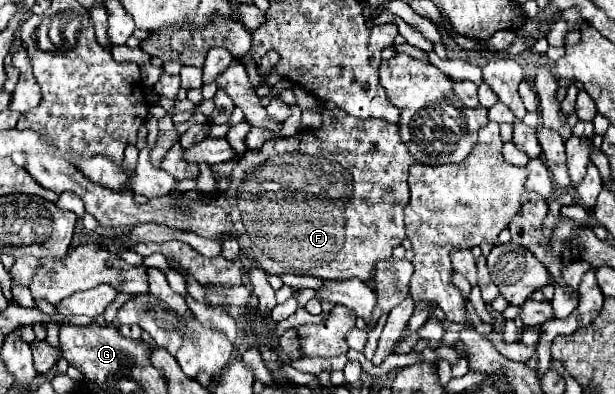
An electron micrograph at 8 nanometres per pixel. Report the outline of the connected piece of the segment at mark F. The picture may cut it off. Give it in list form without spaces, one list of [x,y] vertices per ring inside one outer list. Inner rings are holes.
[[[324,108],[322,126],[316,130],[302,128],[290,138],[272,138],[264,142],[260,150],[246,150],[240,160],[210,166],[214,180],[230,180],[228,190],[220,190],[214,196],[204,196],[202,192],[193,190],[136,204],[132,194],[104,190],[104,186],[88,182],[88,178],[84,178],[78,170],[72,170],[72,166],[60,162],[60,158],[26,156],[26,170],[40,186],[54,190],[56,194],[76,194],[82,198],[86,212],[90,212],[102,226],[132,228],[142,222],[156,222],[216,240],[220,240],[220,234],[232,234],[244,256],[258,262],[268,274],[310,274],[330,280],[358,278],[366,284],[370,282],[376,264],[392,258],[392,250],[406,238],[404,208],[410,202],[408,170],[412,164],[416,164],[416,158],[410,154],[406,142],[402,142],[398,124],[390,124],[380,118],[354,118],[340,108]],[[340,218],[344,224],[344,240],[340,240]]]

